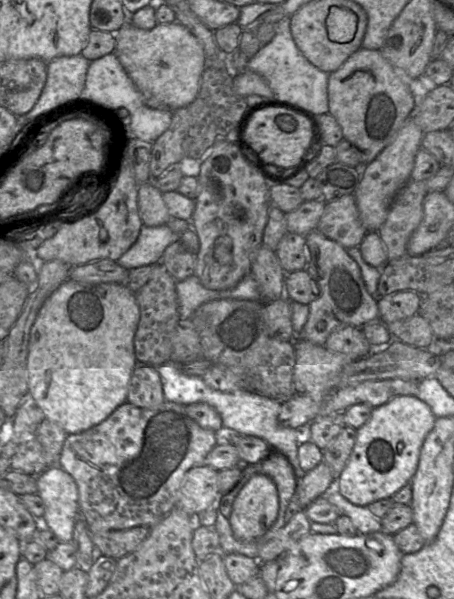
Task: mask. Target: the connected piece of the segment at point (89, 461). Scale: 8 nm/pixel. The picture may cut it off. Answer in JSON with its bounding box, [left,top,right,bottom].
[57,401,221,534]

